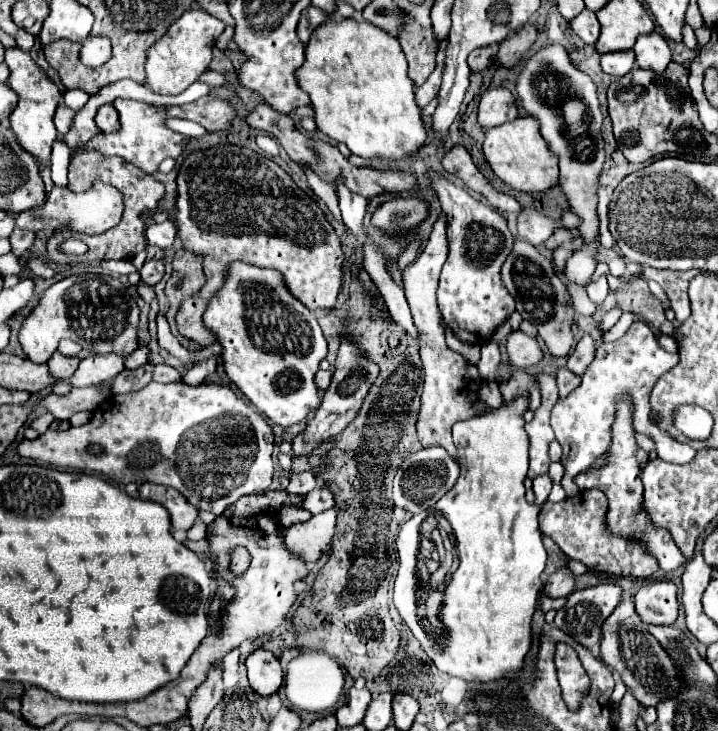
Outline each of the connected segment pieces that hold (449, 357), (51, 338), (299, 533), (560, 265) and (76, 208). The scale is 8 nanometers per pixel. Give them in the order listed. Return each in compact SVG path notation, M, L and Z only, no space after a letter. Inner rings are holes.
M444 216L436 222L432 236L422 250L422 254L414 260L412 266L404 270L404 294L412 312L414 326L420 334L420 358L424 366L424 394L422 394L422 406L418 414L418 438L422 448L440 446L444 448L454 460L458 460L456 446L452 442L450 428L466 418L486 414L490 410L488 404L480 400L480 388L484 384L478 368L470 364L462 354L454 352L446 344L444 326L440 318L440 310L436 304L436 290L438 290L438 276L442 270L442 264L446 262L448 254L448 240L446 240L446 220Z
M78 274L44 290L38 304L24 318L18 340L28 360L36 364L48 362L62 338L70 338L94 354L128 356L138 348L138 322L140 308L118 278L106 274Z
M326 510L322 514L312 516L312 520L304 524L290 526L286 530L288 534L284 536L284 540L292 550L300 552L306 562L316 562L322 554L330 552L336 522L336 510Z
M560 246L553 250L553 262L556 267L560 270L563 269L571 254L571 249L567 248L566 246Z
M96 180L84 192L72 192L68 186L52 186L52 190L48 192L48 196L44 200L44 206L40 206L40 212L26 210L26 212L12 214L12 218L16 220L18 228L32 230L32 232L72 230L72 232L82 232L82 234L102 234L120 222L122 212L124 212L122 194L114 186L108 186L108 184Z

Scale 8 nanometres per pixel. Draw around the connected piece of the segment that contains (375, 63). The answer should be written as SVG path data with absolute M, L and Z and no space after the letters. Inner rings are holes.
M326 20L310 36L306 46L306 62L296 72L298 84L310 94L316 110L316 126L334 142L344 142L352 154L370 160L398 162L416 156L426 142L426 126L414 100L414 82L408 78L408 62L400 42L386 30L364 20Z

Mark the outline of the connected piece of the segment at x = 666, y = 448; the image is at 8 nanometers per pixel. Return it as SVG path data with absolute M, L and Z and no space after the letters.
M670 438L660 440L660 442L656 444L656 450L658 450L658 456L660 456L660 458L664 458L666 462L672 462L672 464L686 464L686 462L690 462L690 460L694 458L694 454L696 454L696 450L694 450L692 446L680 444L680 442L670 440Z

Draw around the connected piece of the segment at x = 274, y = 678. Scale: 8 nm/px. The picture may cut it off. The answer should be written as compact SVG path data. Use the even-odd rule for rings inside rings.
M264 648L254 650L246 658L246 668L248 668L250 688L260 696L270 696L278 692L278 688L284 682L284 672L280 668L278 658Z

